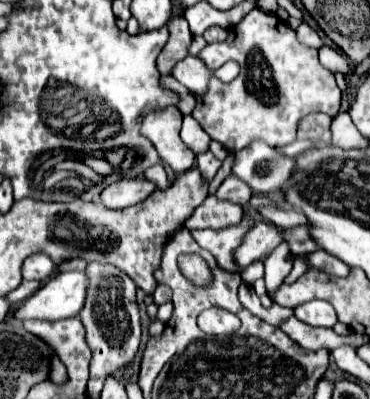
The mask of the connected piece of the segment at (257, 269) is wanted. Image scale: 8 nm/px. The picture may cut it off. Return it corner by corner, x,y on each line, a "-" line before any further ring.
254,261
252,265
248,265
244,271
242,271
242,279
246,283
254,283
256,279
264,277
264,263
262,261

